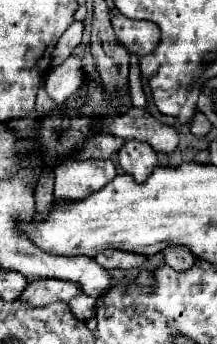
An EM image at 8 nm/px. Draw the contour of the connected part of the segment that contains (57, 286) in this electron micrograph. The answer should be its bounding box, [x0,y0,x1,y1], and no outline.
[19,279,83,307]

